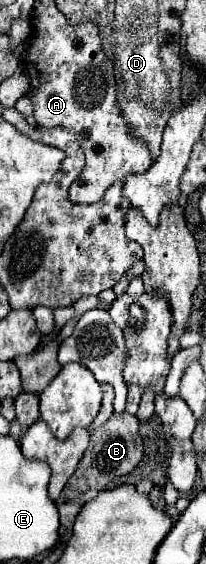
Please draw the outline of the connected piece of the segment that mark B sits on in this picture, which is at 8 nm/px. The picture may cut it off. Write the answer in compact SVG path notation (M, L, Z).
M127 412L113 414L101 428L93 430L85 456L81 458L75 474L69 478L59 500L55 502L61 516L61 526L65 528L73 526L81 506L93 500L101 490L107 490L115 478L129 474L139 464L141 458L143 458L143 440L139 436L139 420L133 414Z

